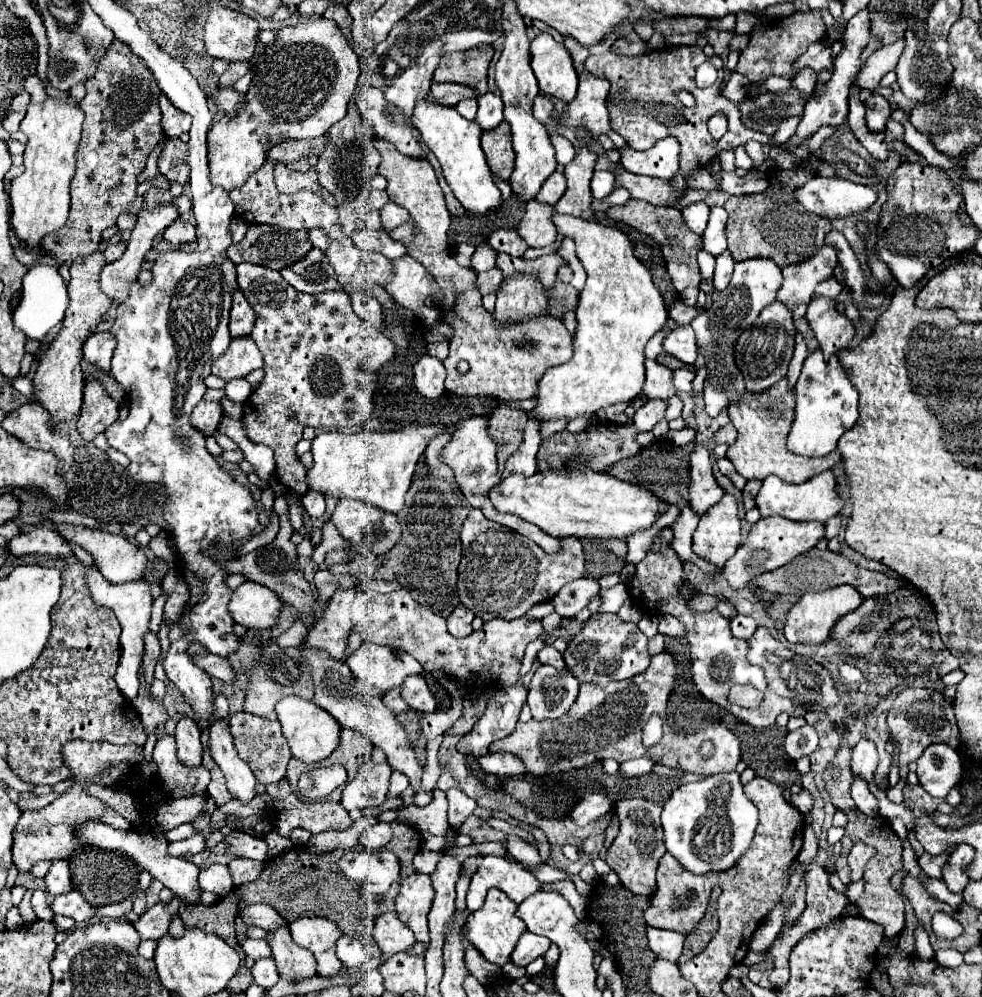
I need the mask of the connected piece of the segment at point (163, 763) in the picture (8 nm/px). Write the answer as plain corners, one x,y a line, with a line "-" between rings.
161,733
153,749
153,761
159,769
159,779
163,781
161,785
165,785
165,791
171,797
187,797
191,793
201,793
211,781
211,773
203,765
187,767
177,759
175,739
169,733

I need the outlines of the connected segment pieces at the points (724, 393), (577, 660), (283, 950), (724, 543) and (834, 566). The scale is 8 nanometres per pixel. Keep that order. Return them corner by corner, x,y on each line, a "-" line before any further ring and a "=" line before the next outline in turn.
747,259
735,265
733,279
729,287
717,293
713,305
697,315
691,327
697,333
697,351
703,357
703,365
707,367
707,379
703,387
705,411
709,417
717,417
729,403
735,403
745,395
745,379
735,363
735,345
739,335
751,325
761,309
775,301
775,293
781,287
781,269
771,259
=
593,613
581,633
567,645
563,653
567,669
577,677
579,683
593,683
593,685
609,685
611,681
631,679
643,673
649,665
647,653
647,637
639,631
635,623
627,623
619,619
617,613
=
285,923
267,931
265,941
271,947
271,953
281,977
289,981
297,981
297,979
315,975
313,955
307,949
301,949
297,943
293,943
=
725,493
723,499
701,517
693,533
693,551
697,557
721,569
729,557
735,555
741,543
741,523
737,515
737,501
=
817,547
801,553
799,557
795,557
791,563
783,565
781,569
763,573
761,577
757,577
755,581
761,589
771,591
771,593
813,593
813,591
825,591
829,587
837,587
837,585
853,585
863,597
871,597
877,593
891,593
897,587
901,587
901,579
895,579
893,575
885,573
885,571
871,571
867,567
861,567
857,563
853,563
847,555
843,553
833,553
829,549
821,551

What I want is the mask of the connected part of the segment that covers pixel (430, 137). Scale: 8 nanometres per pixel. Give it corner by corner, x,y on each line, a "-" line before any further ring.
425,95
415,105
413,125
419,129
421,139
427,143
427,147
439,159
443,175
445,175
451,191
455,193
455,197
461,201
461,205
467,211
471,211
473,215
483,215
485,211
495,209
501,203
501,193
491,181
491,171
487,167
485,155
479,145
483,129
475,121
461,117
455,111
455,107
437,103
429,95

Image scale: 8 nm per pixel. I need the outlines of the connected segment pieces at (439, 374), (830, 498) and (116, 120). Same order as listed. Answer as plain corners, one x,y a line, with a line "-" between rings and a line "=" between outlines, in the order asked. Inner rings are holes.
423,355
415,367
415,389
427,399
439,399
445,393
445,367
437,357
=
825,471
801,485
781,483
779,477
769,475
767,479
763,479
763,485
761,485
755,501
757,501
757,509
761,511
763,517
779,515
779,517
785,517
791,521
819,521
819,523
825,523
827,519
835,517
843,507
843,501
835,493
835,477
831,471
=
113,39
99,61
97,73
85,87
87,95
81,101
85,123
75,155
77,169
71,179
69,219
61,229
45,235
41,241
43,251
57,257
61,263
71,263
97,249
103,229
115,225
123,211
135,215
143,209
143,201
135,193
135,179
161,139
161,111
157,101
161,89
145,61
141,61
125,43
-
103,107
107,107
107,119

